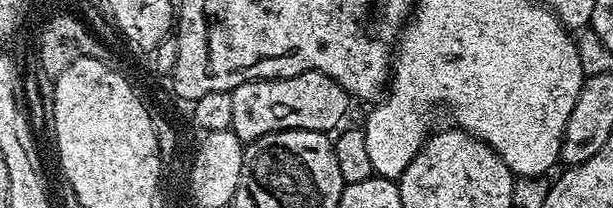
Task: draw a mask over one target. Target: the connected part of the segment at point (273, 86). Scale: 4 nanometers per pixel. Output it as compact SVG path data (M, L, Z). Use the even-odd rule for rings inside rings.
M319 71L300 73L287 79L255 79L252 83L241 83L230 92L232 97L232 125L230 130L243 144L264 137L273 131L320 131L330 133L339 126L338 122L346 115L346 106L352 103L351 96L332 77Z

